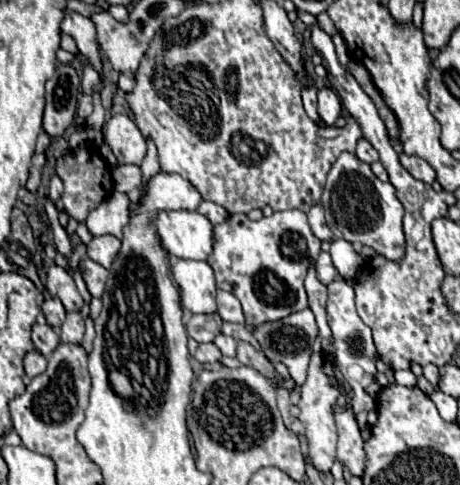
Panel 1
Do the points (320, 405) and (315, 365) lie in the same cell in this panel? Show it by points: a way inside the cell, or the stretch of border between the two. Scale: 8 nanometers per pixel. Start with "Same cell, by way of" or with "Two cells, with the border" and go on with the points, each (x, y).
Same cell, by way of (321, 404)

